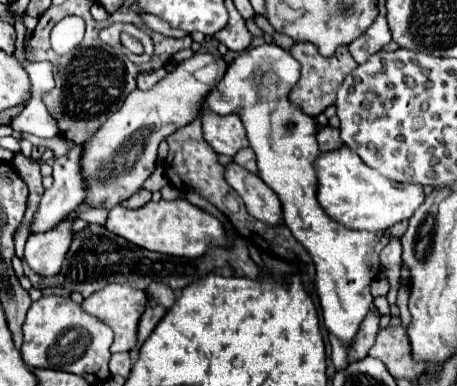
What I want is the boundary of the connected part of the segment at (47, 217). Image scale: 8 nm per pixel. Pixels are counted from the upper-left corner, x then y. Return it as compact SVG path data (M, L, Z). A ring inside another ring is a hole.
M74 146L68 154L54 160L52 178L54 184L44 192L36 220L32 224L32 232L44 232L54 228L64 216L76 210L86 198L86 182L80 168L82 148Z

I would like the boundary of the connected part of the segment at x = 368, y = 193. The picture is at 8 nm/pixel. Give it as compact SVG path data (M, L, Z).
M350 148L322 154L316 160L316 170L320 206L328 216L352 230L388 230L402 220L410 220L416 208L420 208L420 204L424 202L424 190L420 184L398 182L376 168L368 168Z

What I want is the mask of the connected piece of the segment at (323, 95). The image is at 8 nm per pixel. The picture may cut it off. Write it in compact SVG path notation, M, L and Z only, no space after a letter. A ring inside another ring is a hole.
M296 42L296 44L292 46L290 54L300 62L300 66L302 66L302 76L300 76L296 88L292 88L292 92L288 94L288 100L290 100L294 106L298 106L304 114L316 118L316 116L322 114L328 106L334 104L334 98L336 98L334 92L336 92L336 90L340 88L340 84L344 82L344 76L348 76L358 64L356 64L354 58L350 56L348 46L340 46L334 56L324 58L324 56L318 54L318 50L316 50L314 44L310 44L310 42ZM322 84L326 84L330 92L324 92L324 90L322 90Z

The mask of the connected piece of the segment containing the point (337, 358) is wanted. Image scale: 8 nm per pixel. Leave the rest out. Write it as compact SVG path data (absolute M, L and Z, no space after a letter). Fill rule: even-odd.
M330 334L330 344L332 344L332 362L334 362L336 370L342 370L348 364L346 362L346 346L334 334Z

